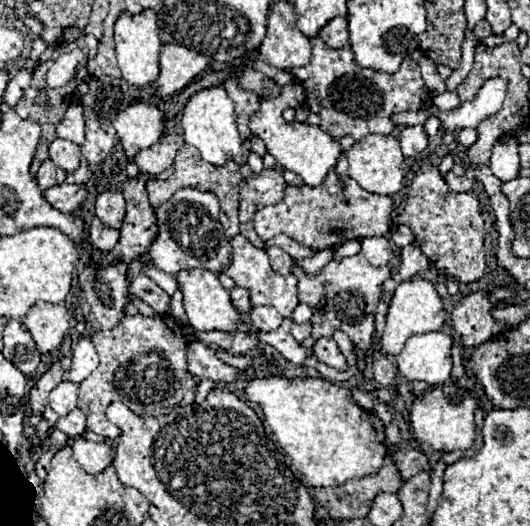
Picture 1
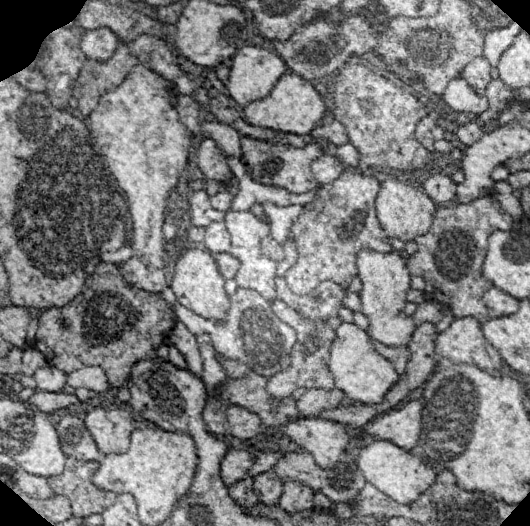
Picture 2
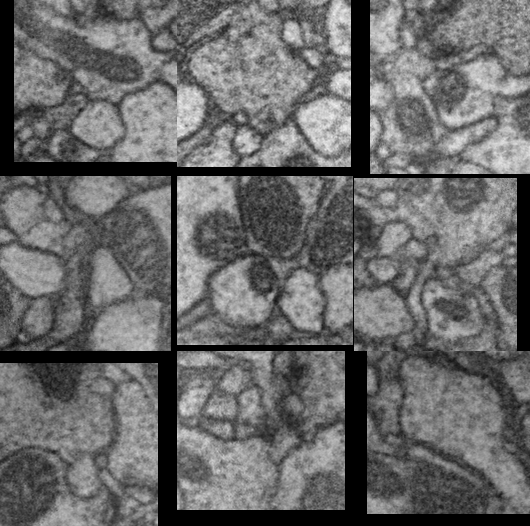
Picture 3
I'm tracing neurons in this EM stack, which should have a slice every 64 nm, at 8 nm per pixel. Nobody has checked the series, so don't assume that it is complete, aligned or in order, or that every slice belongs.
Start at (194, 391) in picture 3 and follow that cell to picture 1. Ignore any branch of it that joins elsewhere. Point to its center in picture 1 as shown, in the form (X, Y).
(63, 197)

